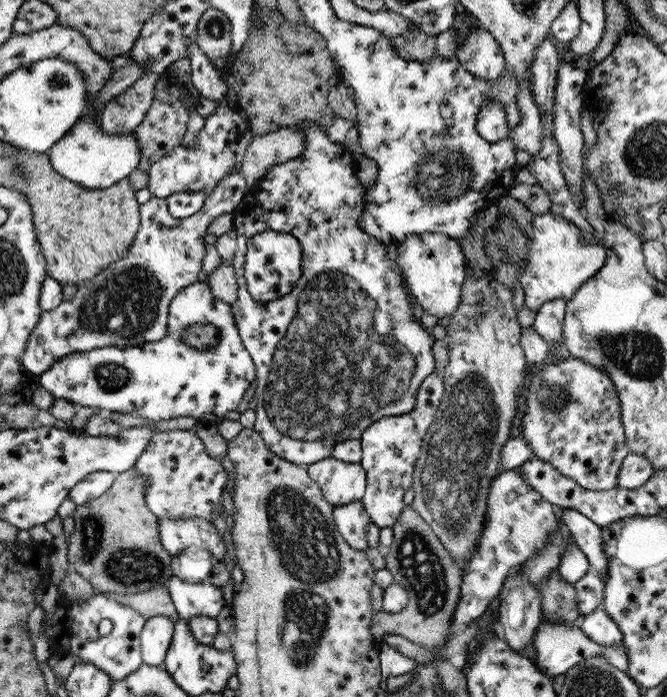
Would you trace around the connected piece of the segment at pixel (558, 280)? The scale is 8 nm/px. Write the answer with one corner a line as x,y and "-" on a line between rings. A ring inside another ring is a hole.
546,211
546,213
542,215
534,215
532,219
532,243
530,244
530,251
527,254
528,263
526,264
526,269
524,269
524,273
520,278
520,282
522,283
522,288
524,288
524,296
525,301
524,305
526,308
530,308
530,310
534,310
535,312
542,306
542,304
546,304
546,302
550,302
550,300
556,300
556,298
560,298
562,300
566,300
566,303
570,298
574,296
574,293
589,279
596,274
604,263
606,262
606,247
603,243
600,243
597,239
594,239
594,235
592,235
592,240
594,241
586,241
584,239
584,233
580,231
580,227
576,227
574,223
570,223
568,219
564,219
562,215
558,215
554,213
554,211

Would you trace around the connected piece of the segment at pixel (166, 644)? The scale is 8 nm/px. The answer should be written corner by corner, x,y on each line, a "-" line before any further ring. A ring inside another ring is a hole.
153,616
146,620
141,632
142,662
150,666
162,666
173,638
174,621
165,616

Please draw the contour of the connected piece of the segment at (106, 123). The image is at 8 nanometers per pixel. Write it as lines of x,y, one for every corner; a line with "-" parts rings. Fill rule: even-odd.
162,72
144,73
133,85
110,99
100,113
100,127
106,133
122,135
134,131
148,112

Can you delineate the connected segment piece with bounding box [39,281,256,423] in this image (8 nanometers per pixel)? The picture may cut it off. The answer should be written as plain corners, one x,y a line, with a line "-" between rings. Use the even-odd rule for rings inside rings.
198,281
180,289
176,297
170,301
167,323
168,334
156,342
144,342
128,348
104,346
66,354
66,357
58,360
39,376
41,388
55,400
64,398
77,407
96,407
105,414
111,411
138,414
152,423
177,416
192,416
196,420
202,420
211,414
222,418
227,412
238,409
244,393
255,381
256,372
250,354
240,338
238,326
234,322
231,305
216,299
210,286
-
207,323
220,329
220,343
206,352
200,352
198,348
186,344
183,335
190,325

